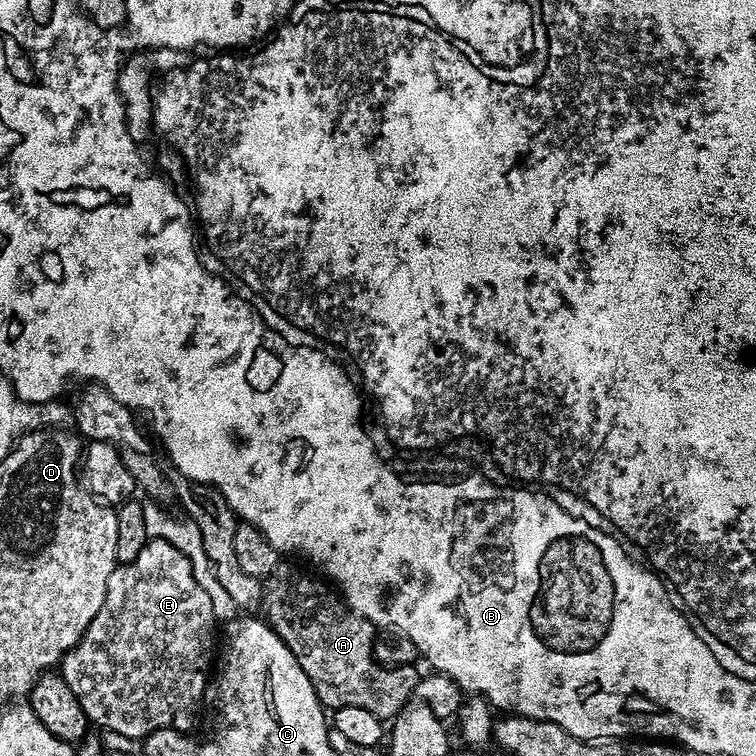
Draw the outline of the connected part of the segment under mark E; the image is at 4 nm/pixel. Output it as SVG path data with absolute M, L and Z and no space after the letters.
M152 538L138 554L138 558L134 558L134 562L121 564L112 571L110 582L106 582L106 598L102 602L102 610L98 610L98 614L94 614L94 622L90 622L84 637L64 655L63 660L58 665L58 672L59 675L63 676L66 686L70 686L70 690L74 690L74 698L78 698L82 710L95 727L97 724L100 730L117 732L130 742L140 742L151 732L163 728L173 728L179 732L187 733L193 731L192 727L196 724L196 711L202 708L204 691L208 689L210 669L214 664L214 649L217 644L218 621L214 614L214 606L210 606L210 597L206 595L206 590L202 590L194 582L190 562L173 544Z

